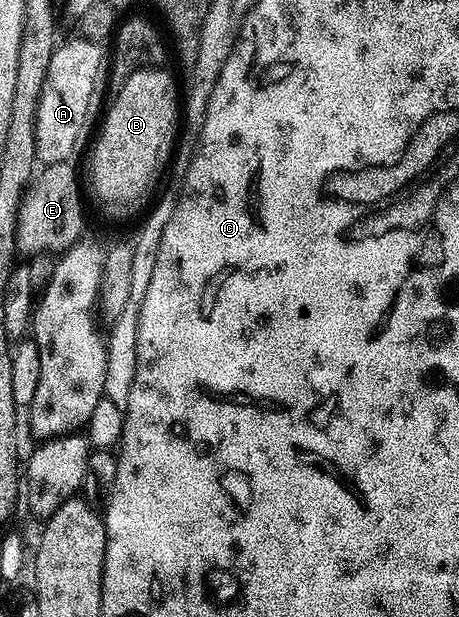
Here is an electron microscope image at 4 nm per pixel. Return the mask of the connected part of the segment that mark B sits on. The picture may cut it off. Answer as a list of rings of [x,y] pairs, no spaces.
[[[145,68],[132,73],[115,91],[116,99],[100,126],[100,135],[91,139],[86,190],[92,193],[101,212],[112,218],[128,218],[145,209],[144,201],[151,196],[164,170],[164,161],[172,154],[172,145],[176,142],[176,122],[178,126],[178,94],[176,98],[176,82],[166,71],[164,68]]]

